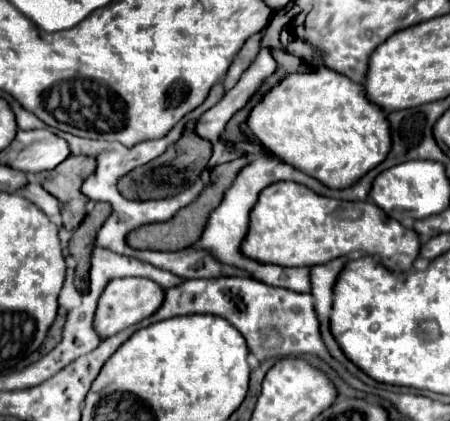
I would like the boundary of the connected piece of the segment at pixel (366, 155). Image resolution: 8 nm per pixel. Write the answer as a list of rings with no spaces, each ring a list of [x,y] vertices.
[[[328,67],[288,75],[252,109],[248,127],[260,139],[260,143],[284,163],[316,177],[332,189],[350,187],[372,167],[378,167],[392,149],[392,135],[386,113],[376,103],[366,99],[366,89],[362,83],[352,83],[346,75],[340,75]]]

